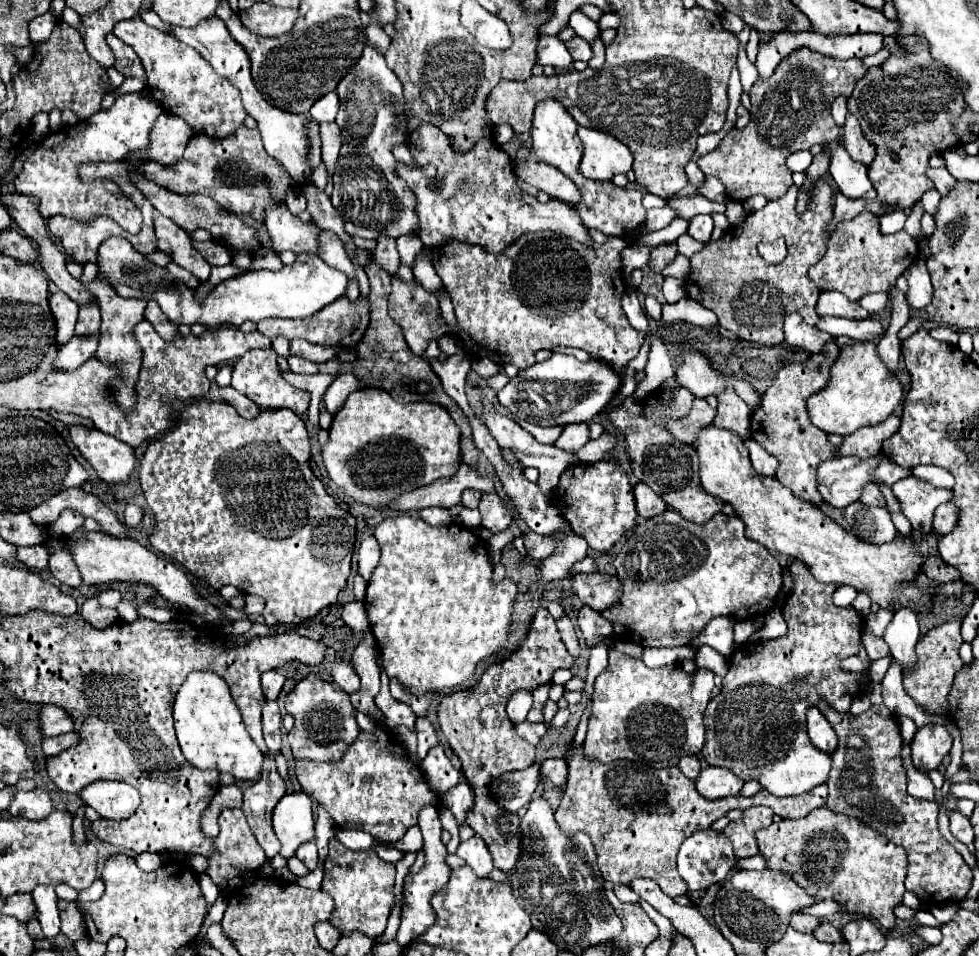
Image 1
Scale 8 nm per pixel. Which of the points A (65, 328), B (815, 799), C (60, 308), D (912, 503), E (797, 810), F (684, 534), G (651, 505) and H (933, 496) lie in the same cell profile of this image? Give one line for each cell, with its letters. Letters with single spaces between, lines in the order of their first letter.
A C
B E
D H
F
G

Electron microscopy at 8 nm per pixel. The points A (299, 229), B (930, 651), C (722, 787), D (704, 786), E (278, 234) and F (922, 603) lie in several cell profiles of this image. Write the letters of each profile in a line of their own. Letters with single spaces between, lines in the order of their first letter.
A E
B
C D
F

